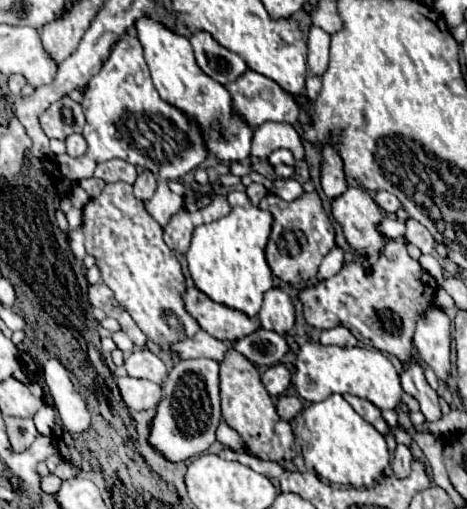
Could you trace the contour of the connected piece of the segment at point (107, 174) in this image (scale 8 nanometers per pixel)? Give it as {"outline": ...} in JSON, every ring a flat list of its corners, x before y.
{"outline":[[113,158,113,160,107,160,103,164,99,164,95,168,95,176,105,180,105,182,129,182,133,184,135,178,137,178,137,170,133,164,125,162,125,160,119,160,119,158]]}

